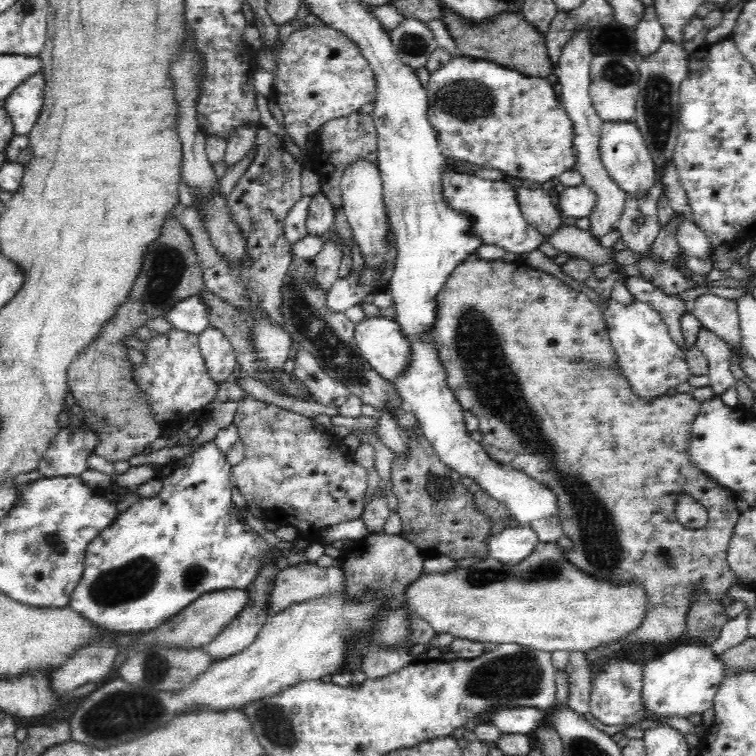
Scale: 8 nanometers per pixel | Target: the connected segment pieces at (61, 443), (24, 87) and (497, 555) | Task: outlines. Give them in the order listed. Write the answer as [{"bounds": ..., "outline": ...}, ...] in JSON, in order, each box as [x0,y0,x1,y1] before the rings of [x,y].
[{"bounds":[38,428,98,478],"outline":[[[64,428],[56,432],[55,437],[45,450],[38,465],[38,472],[46,478],[56,476],[77,476],[86,471],[86,458],[95,452],[98,435],[91,428]]]},{"bounds":[4,72,45,136],"outline":[[[42,72],[34,73],[24,79],[6,98],[4,109],[8,112],[8,117],[13,123],[13,132],[16,136],[26,136],[38,121],[40,112],[44,105],[45,80]]]},{"bounds":[488,524,539,565],"outline":[[[512,524],[488,538],[489,556],[505,565],[517,565],[539,543],[539,536],[528,524]]]}]

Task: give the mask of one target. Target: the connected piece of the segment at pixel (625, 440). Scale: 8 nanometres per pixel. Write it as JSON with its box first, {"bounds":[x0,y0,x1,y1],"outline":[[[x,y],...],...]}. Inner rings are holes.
{"bounds":[426,251,740,669],"outline":[[[476,251],[468,254],[460,264],[456,264],[451,275],[448,276],[444,286],[436,294],[436,321],[432,324],[432,330],[426,332],[428,343],[434,345],[438,353],[440,363],[444,367],[447,376],[447,385],[452,389],[456,399],[463,410],[469,410],[478,417],[479,430],[483,440],[481,444],[484,450],[492,457],[492,460],[501,465],[523,472],[530,478],[552,490],[557,498],[557,508],[562,521],[563,534],[568,536],[574,547],[564,550],[562,556],[570,561],[580,571],[590,576],[596,576],[597,580],[612,581],[612,584],[640,584],[649,598],[647,614],[643,624],[636,631],[624,634],[620,640],[614,643],[601,645],[592,651],[583,653],[587,661],[588,669],[594,664],[602,662],[606,656],[629,650],[636,646],[661,646],[672,643],[675,645],[683,633],[688,632],[688,612],[692,608],[692,602],[698,594],[705,594],[707,598],[720,602],[728,596],[730,588],[740,584],[737,576],[732,572],[727,559],[727,548],[731,541],[734,527],[740,518],[736,501],[738,498],[727,488],[719,486],[705,472],[689,462],[687,456],[688,436],[691,436],[691,424],[701,404],[690,394],[677,393],[673,396],[662,395],[656,399],[639,398],[633,394],[630,384],[621,374],[619,366],[615,366],[616,356],[611,348],[611,339],[608,329],[605,327],[604,315],[596,309],[596,306],[586,297],[586,294],[568,287],[560,279],[546,271],[529,266],[523,260],[506,263],[504,259],[491,262],[478,256]],[[682,495],[690,495],[692,499],[700,503],[708,511],[706,526],[702,528],[686,528],[680,524],[675,515],[677,500]]]}

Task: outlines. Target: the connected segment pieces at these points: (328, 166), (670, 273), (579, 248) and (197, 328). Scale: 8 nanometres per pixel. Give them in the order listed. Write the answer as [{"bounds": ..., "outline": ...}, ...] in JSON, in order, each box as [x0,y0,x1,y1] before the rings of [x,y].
[{"bounds":[318,112,378,214],"outline":[[[358,112],[344,116],[338,119],[330,120],[323,124],[318,130],[320,132],[320,140],[318,146],[322,150],[322,154],[318,156],[318,160],[322,162],[324,170],[318,172],[321,179],[320,191],[326,195],[326,198],[334,207],[334,214],[342,208],[343,200],[341,195],[341,179],[346,172],[346,168],[350,168],[354,162],[358,160],[366,160],[372,162],[378,168],[377,159],[377,132],[371,114],[360,114]]]},{"bounds":[638,259,696,296],"outline":[[[642,259],[638,264],[638,270],[642,272],[644,280],[652,283],[655,290],[674,296],[676,292],[688,290],[696,286],[694,281],[686,279],[682,271],[672,267],[670,263],[660,261],[648,261]]]},{"bounds":[546,222,630,285],"outline":[[[567,222],[562,225],[552,235],[552,238],[547,238],[546,242],[550,243],[556,251],[560,253],[568,253],[576,259],[586,259],[592,264],[604,266],[604,264],[615,263],[613,272],[617,274],[616,280],[624,285],[630,276],[625,274],[624,266],[617,264],[614,254],[614,248],[604,248],[599,240],[594,239],[587,230],[578,229],[572,222]]]},{"bounds":[165,294,211,336],"outline":[[[200,294],[178,301],[165,314],[165,318],[174,329],[196,336],[211,326],[208,320],[207,306],[205,306]]]}]

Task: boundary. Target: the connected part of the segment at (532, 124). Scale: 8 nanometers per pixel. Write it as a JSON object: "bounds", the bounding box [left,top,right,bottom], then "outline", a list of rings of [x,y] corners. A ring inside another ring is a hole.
{"bounds":[425,54,576,182],"outline":[[[457,54],[430,74],[425,89],[428,95],[427,118],[436,132],[438,149],[446,158],[502,170],[506,178],[514,176],[532,182],[550,181],[576,164],[572,149],[573,124],[545,78],[524,76],[490,60]]]}

